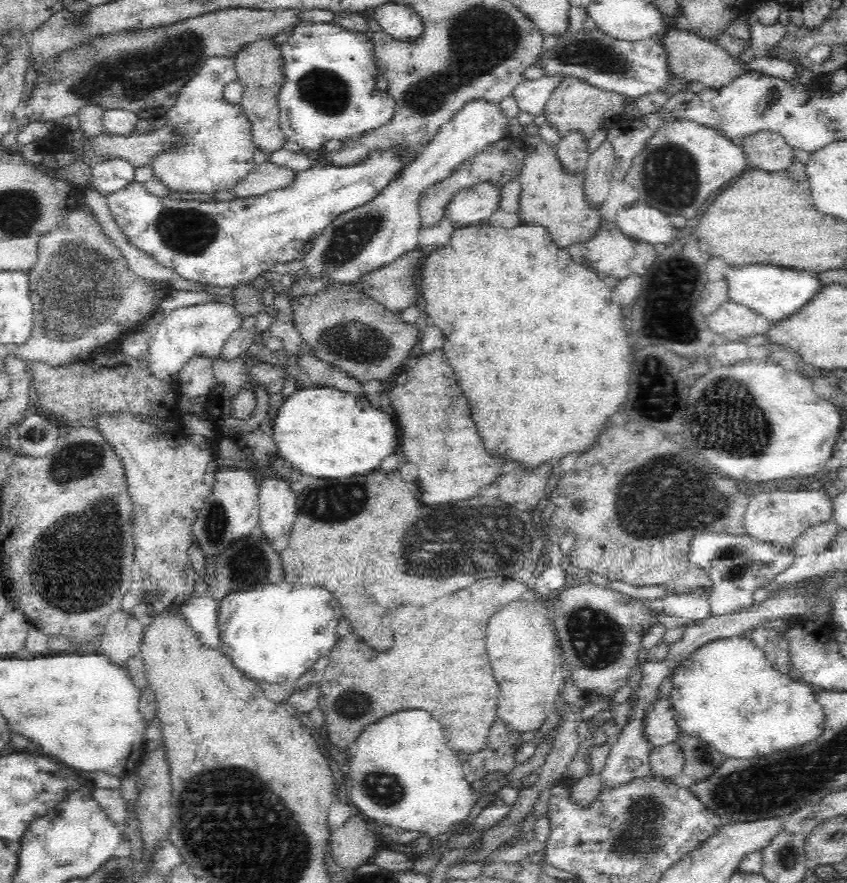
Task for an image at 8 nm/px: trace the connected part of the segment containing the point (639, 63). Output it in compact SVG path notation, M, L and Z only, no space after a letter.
M598 26L592 30L582 28L559 37L554 47L541 54L539 64L544 74L564 73L564 76L584 79L598 89L615 91L630 99L642 98L656 92L667 92L672 96L680 92L689 92L689 99L704 88L694 80L690 81L686 77L678 77L672 73L668 49L660 40L618 39L604 33Z

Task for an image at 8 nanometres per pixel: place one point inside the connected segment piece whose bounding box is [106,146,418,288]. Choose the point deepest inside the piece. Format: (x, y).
(225, 244)

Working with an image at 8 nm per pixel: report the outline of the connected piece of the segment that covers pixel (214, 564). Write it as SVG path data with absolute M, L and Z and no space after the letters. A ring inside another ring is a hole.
M256 532L256 550L252 550L252 536L238 537L217 555L205 557L205 581L208 592L217 601L224 598L230 591L244 590L248 586L256 586L256 582L282 582L284 576L282 563L276 549L272 547L270 539L260 532ZM260 548L260 550L258 550Z

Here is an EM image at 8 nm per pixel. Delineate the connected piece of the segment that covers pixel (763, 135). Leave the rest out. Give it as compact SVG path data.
M760 131L744 136L741 148L747 165L768 172L786 171L795 157L792 149L780 133Z

